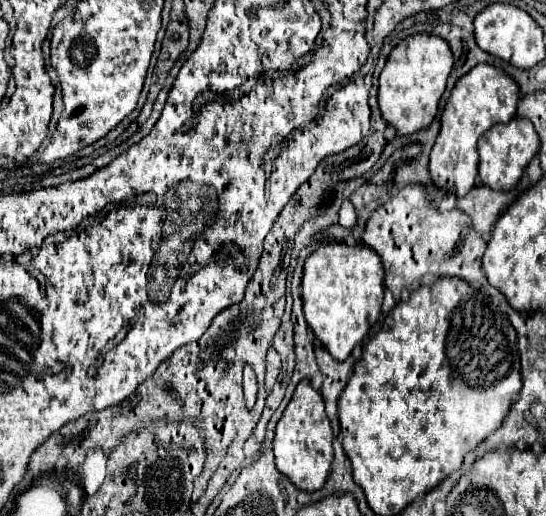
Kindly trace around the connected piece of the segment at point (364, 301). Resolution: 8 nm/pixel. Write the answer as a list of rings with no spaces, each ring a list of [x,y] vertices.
[[[322,244],[304,264],[304,314],[314,336],[338,360],[346,360],[356,344],[378,324],[384,300],[384,268],[374,250],[362,244]]]

